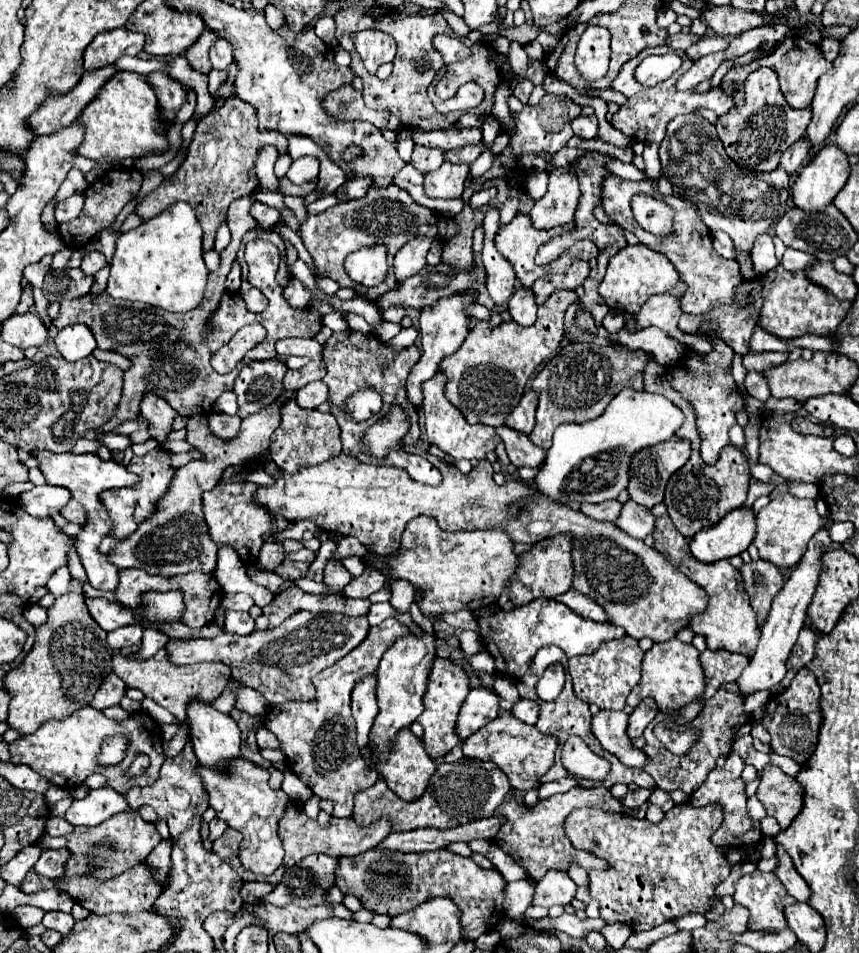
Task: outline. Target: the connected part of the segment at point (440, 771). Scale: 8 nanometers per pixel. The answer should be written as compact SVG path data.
M462 760L454 764L440 762L426 792L418 800L414 802L400 800L380 778L376 780L374 786L356 792L352 818L358 824L370 824L380 816L388 816L394 832L416 830L416 828L454 828L464 822L492 816L496 806L502 804L508 790L510 782L506 774L490 762L478 762L478 760Z

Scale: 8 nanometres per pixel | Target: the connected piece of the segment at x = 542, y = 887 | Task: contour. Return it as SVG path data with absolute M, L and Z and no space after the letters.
M548 870L542 880L536 884L536 894L534 894L534 904L538 906L566 906L572 902L576 896L576 884L566 872L560 870Z

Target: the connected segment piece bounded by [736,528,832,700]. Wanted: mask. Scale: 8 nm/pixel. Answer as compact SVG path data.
M820 530L816 532L816 536L808 542L808 548L806 548L806 554L802 556L802 560L798 562L798 566L794 568L790 580L784 584L782 592L774 598L772 602L772 610L770 610L770 616L762 628L762 634L760 634L760 642L758 642L758 648L754 652L754 656L750 658L750 664L748 668L744 668L742 676L736 680L738 684L738 692L740 692L740 698L746 700L746 696L754 694L754 692L760 692L760 690L766 690L766 688L772 688L776 684L782 682L782 678L786 676L786 660L790 656L790 650L792 646L796 644L796 638L800 634L800 630L804 628L804 620L806 620L806 608L814 596L814 590L818 586L818 574L820 574L820 558L824 552L828 552L832 546L832 540L828 536L828 530Z

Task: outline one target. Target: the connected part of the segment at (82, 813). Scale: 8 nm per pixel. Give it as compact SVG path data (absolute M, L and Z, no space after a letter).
M98 788L92 790L86 798L74 800L66 810L64 820L68 820L72 826L98 826L126 808L128 804L122 794L112 788Z

